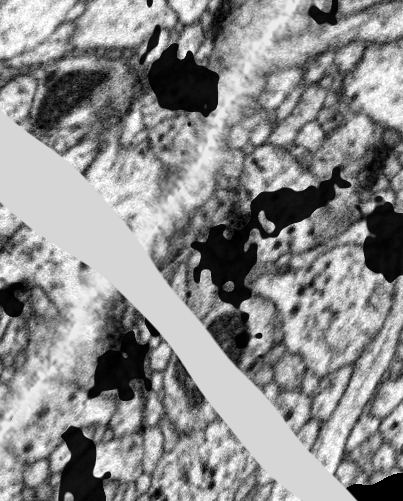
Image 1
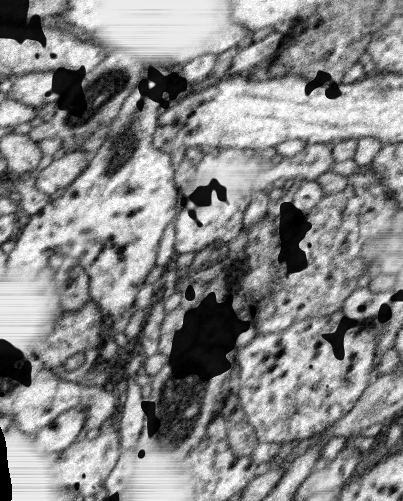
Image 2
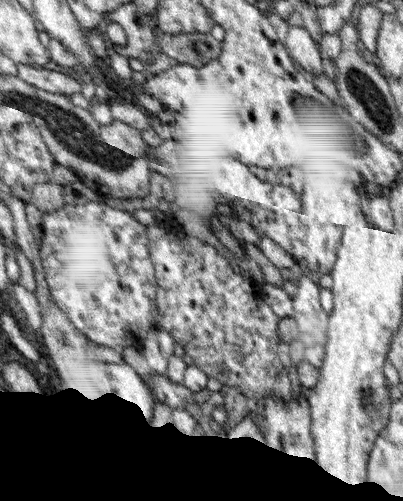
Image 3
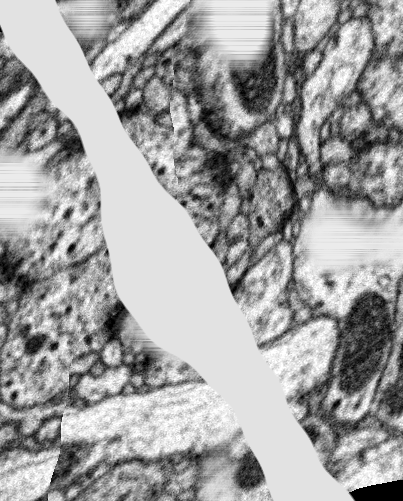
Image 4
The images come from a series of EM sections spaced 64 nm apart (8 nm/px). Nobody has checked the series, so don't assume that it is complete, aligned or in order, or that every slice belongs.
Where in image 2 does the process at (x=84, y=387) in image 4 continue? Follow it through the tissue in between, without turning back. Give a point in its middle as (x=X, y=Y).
(x=315, y=161)

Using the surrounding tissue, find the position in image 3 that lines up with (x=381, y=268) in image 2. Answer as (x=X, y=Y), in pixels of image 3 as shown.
(x=193, y=364)

